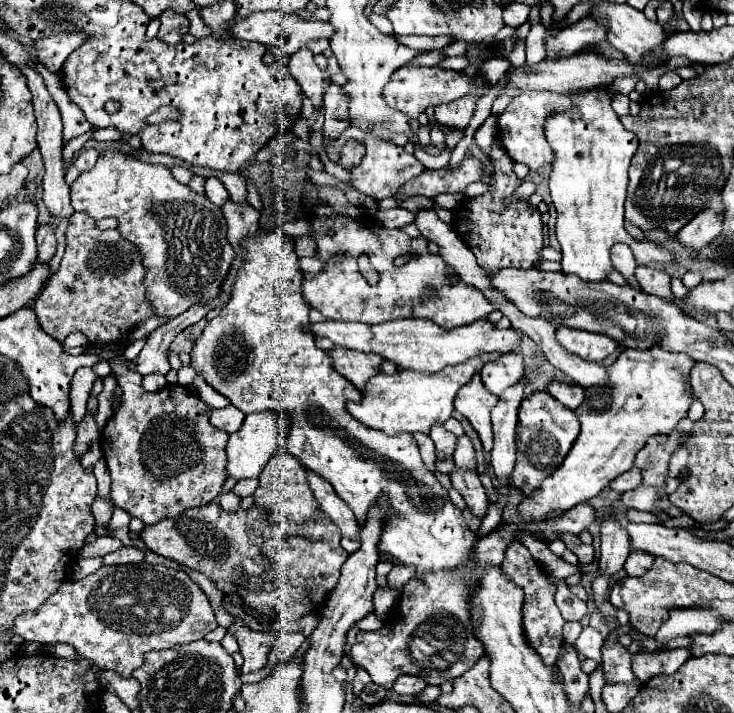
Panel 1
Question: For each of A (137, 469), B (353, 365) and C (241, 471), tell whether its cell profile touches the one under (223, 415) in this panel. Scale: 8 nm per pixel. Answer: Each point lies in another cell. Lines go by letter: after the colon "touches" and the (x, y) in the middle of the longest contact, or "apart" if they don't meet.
A: touches (214, 425)
B: apart
C: touches (240, 426)

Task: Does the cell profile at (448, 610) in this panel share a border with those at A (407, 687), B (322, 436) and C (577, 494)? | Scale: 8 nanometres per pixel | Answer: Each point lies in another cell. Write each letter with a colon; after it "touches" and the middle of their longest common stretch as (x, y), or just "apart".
A: touches (410, 674)
B: touches (455, 567)
C: touches (575, 505)

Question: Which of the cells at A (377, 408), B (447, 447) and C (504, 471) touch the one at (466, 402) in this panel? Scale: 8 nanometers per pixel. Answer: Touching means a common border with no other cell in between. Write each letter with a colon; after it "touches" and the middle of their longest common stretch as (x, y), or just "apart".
A: touches (461, 387)
B: apart
C: touches (492, 426)

